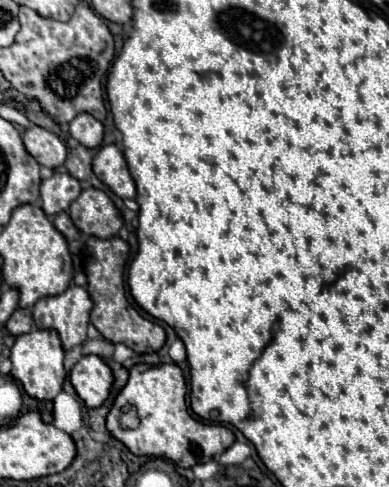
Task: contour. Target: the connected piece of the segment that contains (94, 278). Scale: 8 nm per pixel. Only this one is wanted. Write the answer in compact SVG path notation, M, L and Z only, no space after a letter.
M118 236L108 238L108 240L92 238L92 242L88 246L88 262L84 266L84 274L88 278L86 290L94 302L94 308L90 312L90 324L96 326L96 330L108 342L126 344L136 354L158 352L166 340L164 328L142 318L126 300L126 290L124 290L126 258L128 258L128 244L122 238L118 238Z

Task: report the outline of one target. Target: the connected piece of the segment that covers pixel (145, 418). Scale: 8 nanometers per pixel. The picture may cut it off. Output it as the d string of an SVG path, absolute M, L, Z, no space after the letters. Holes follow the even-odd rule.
M136 364L130 368L126 386L120 390L106 418L106 428L136 456L160 456L176 462L180 468L192 468L194 464L218 460L220 454L232 446L232 430L220 424L204 424L190 416L186 406L186 382L182 370L172 364L146 366ZM124 406L134 406L140 416L140 426L134 430L122 430L118 416Z

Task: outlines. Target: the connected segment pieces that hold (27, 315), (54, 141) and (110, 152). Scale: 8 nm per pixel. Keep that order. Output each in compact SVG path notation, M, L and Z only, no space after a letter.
M16 310L12 316L10 316L10 320L6 322L6 332L10 334L10 336L20 336L20 334L26 334L26 332L30 332L32 328L34 328L34 322L32 322L32 312L30 310Z
M30 126L22 134L24 148L36 158L38 164L46 168L58 168L66 162L66 144L50 130L40 126Z
M114 144L102 146L98 150L98 154L94 156L94 162L92 162L92 170L122 200L136 198L136 186L128 172L126 160Z

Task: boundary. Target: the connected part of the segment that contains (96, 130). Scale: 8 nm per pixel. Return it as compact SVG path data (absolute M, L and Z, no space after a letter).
M78 114L70 122L70 136L76 138L84 148L98 148L104 138L104 128L102 124L92 118L90 114Z

